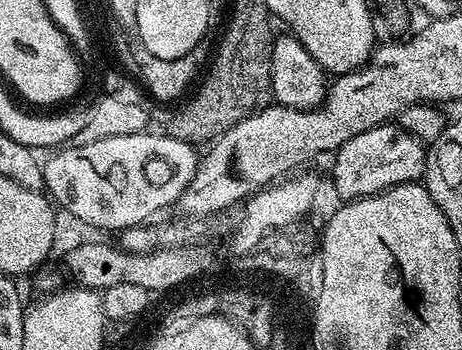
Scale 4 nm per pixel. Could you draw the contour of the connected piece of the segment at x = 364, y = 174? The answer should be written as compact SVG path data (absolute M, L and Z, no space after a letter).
M394 122L365 129L357 137L349 137L345 145L334 152L335 164L331 167L331 179L340 200L364 199L396 187L402 183L420 182L427 174L428 148L417 137L405 133Z

